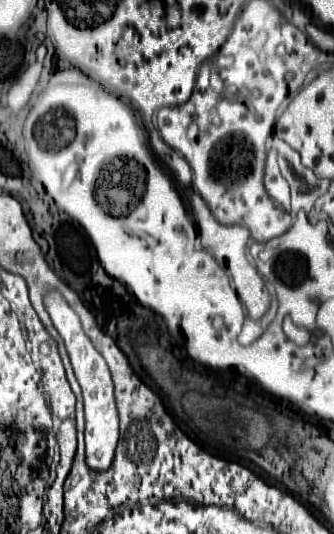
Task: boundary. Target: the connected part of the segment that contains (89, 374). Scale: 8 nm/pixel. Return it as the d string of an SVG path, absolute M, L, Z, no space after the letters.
M56 291L46 295L46 311L50 313L56 331L64 339L68 357L70 357L74 373L76 373L76 379L82 387L84 417L86 417L86 429L84 429L86 463L92 469L104 471L110 467L110 463L114 459L114 449L118 443L118 411L116 411L116 403L114 403L114 385L110 379L108 365L104 361L104 357L100 357L100 353L94 349L92 341L88 341L88 337L84 335L80 319L76 317L76 313L70 309L70 305Z

